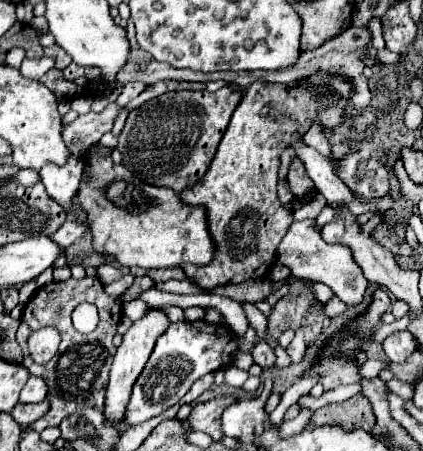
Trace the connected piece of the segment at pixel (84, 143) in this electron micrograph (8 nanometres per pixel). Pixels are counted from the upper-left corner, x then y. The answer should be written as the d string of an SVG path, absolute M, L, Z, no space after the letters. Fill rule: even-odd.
M110 103L102 113L90 111L86 115L80 115L70 125L64 125L62 133L64 133L64 141L70 153L80 157L90 145L98 143L100 137L112 129L112 123L118 117L120 109L122 107L118 107L116 103Z

